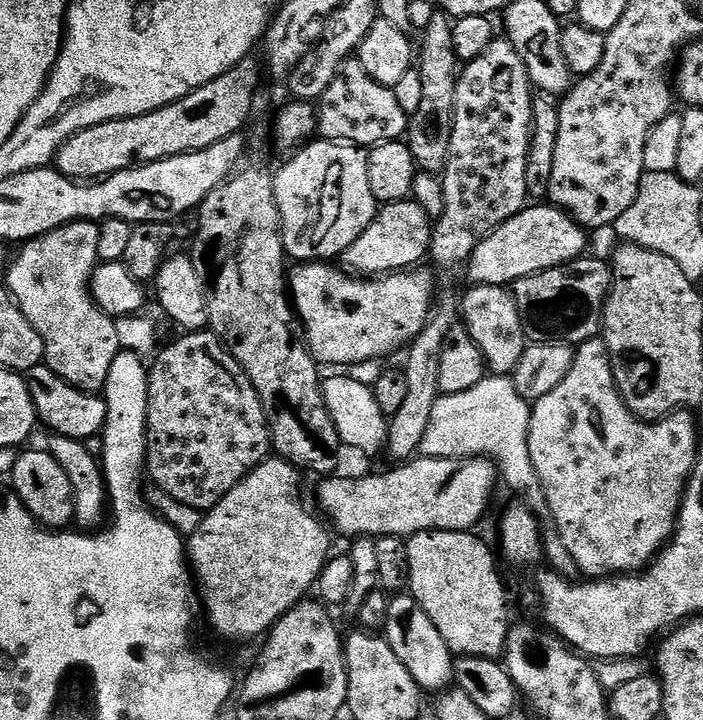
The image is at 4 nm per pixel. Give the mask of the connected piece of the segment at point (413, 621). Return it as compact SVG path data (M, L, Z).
M396 594L389 599L382 635L390 650L398 654L402 666L410 670L410 678L414 678L425 693L439 694L453 683L454 654L446 646L446 638L438 634L438 626L430 622L430 614L426 614L410 594Z

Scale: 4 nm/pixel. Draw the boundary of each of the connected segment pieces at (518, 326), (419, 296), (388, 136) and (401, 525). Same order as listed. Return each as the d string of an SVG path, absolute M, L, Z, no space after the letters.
M472 284L469 289L469 292L462 296L460 306L462 323L468 329L470 338L474 338L478 350L482 350L482 358L487 371L497 376L507 376L515 372L526 347L522 318L518 318L518 302L512 297L511 291L503 284Z
M304 262L290 276L290 299L313 360L321 365L364 364L367 360L390 355L395 348L403 349L426 326L434 307L434 297L437 295L436 284L430 273L405 270L375 278L357 278L347 271L339 272L332 267L336 266L328 262Z
M349 58L338 70L334 82L326 86L326 90L320 95L318 101L318 132L325 140L355 144L357 148L365 150L375 144L385 144L388 140L399 140L408 131L408 118L410 113L398 106L398 98L395 91L370 78L366 70L362 70L362 62L358 58Z
M421 455L399 466L392 466L389 472L380 472L377 476L340 476L329 474L319 481L316 488L316 500L323 519L333 529L337 528L347 538L357 536L398 536L407 538L419 532L467 532L475 529L475 524L484 516L488 503L492 500L492 491L498 484L498 465L486 456L469 456L439 460L436 456Z

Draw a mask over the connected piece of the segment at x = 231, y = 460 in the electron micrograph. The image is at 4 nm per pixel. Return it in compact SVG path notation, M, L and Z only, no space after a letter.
M210 330L180 334L180 337L173 344L166 345L161 352L160 350L161 348L155 353L155 356L157 355L156 361L150 364L148 368L148 458L146 461L146 476L147 479L152 479L170 499L177 500L178 503L185 504L188 508L207 510L216 505L222 498L226 498L226 494L230 494L230 490L234 490L234 486L238 486L238 482L242 482L242 478L246 478L262 461L269 459L272 452L272 435L268 429L268 419L264 413L260 395L254 390L250 378L244 372L244 367L229 354L219 336L216 336Z

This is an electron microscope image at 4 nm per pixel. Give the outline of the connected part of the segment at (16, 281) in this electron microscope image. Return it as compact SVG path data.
M75 220L58 230L50 230L27 241L20 253L11 257L6 287L16 299L17 306L30 318L30 326L38 330L44 340L44 358L70 386L83 392L100 394L108 387L112 363L121 355L116 320L96 305L92 299L92 275L98 263L98 234L100 224L91 220Z

